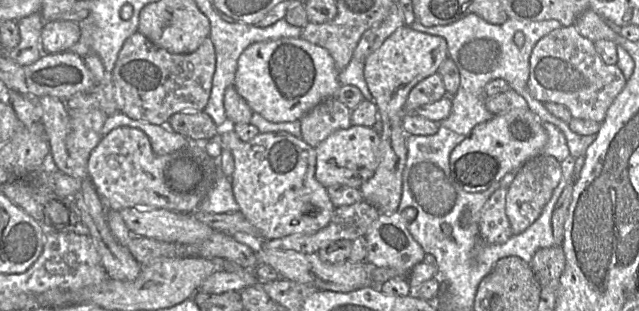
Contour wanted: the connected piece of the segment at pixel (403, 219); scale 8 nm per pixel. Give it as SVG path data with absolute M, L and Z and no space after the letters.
M406 208L402 212L392 214L381 213L377 220L368 229L365 239L367 241L368 263L380 268L394 268L409 272L413 266L426 259L426 253L420 244L412 237L408 226L416 218L414 208Z

